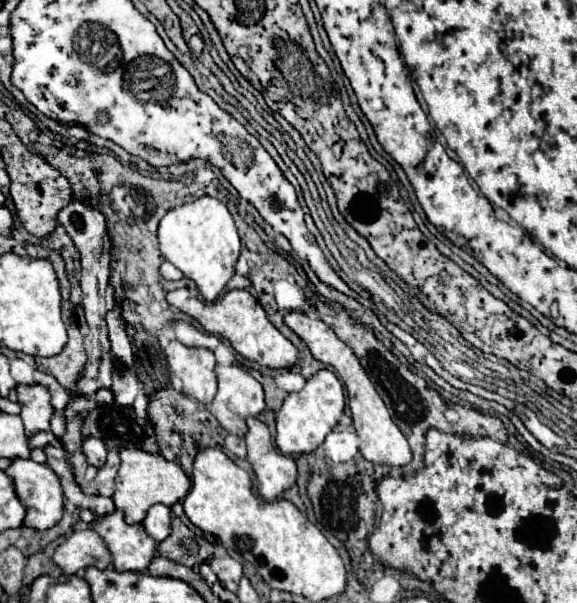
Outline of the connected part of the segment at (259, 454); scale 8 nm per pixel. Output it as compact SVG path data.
M246 419L248 435L248 463L252 465L258 479L258 493L264 499L276 499L280 493L290 489L296 483L296 463L292 457L282 455L270 437L268 427L254 419Z

